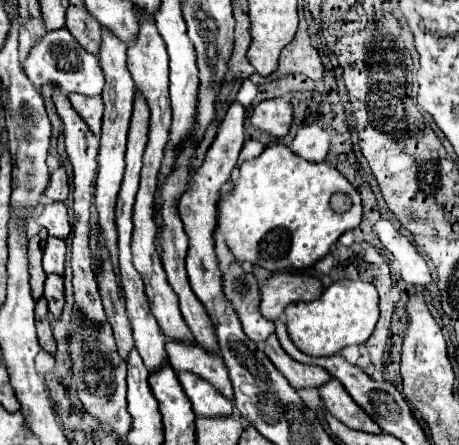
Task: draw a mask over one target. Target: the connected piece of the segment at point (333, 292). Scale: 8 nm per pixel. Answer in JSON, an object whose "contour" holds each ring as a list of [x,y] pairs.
{"contour":[[[338,280],[318,300],[294,302],[286,308],[288,334],[298,350],[308,356],[334,356],[346,346],[364,344],[378,320],[378,292],[370,282]]]}

